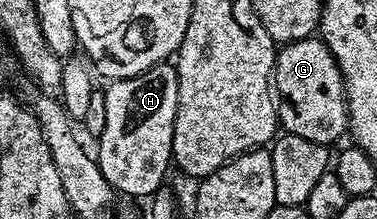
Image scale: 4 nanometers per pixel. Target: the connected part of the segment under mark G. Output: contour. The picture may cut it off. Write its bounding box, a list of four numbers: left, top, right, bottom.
[272,36,350,147]

